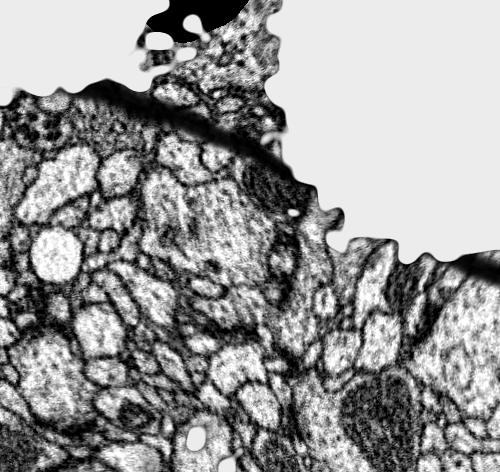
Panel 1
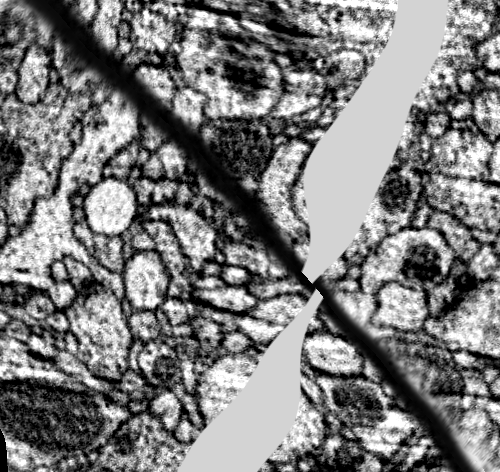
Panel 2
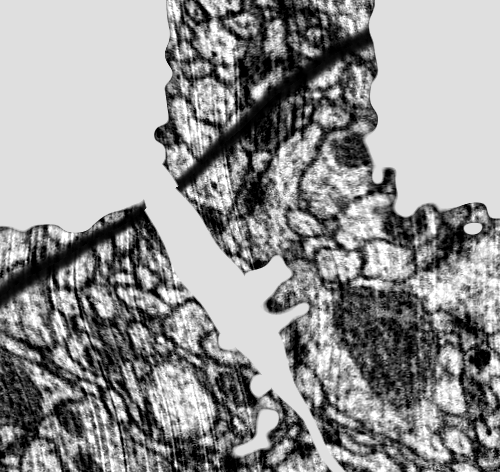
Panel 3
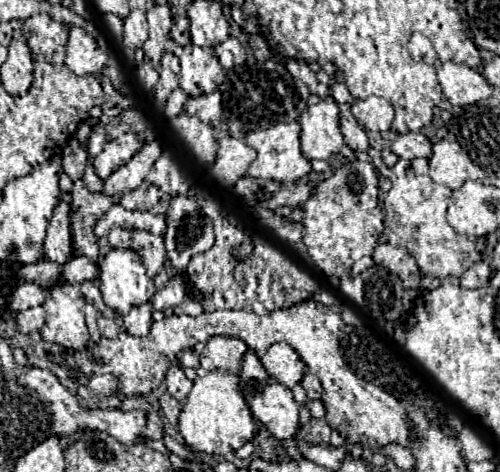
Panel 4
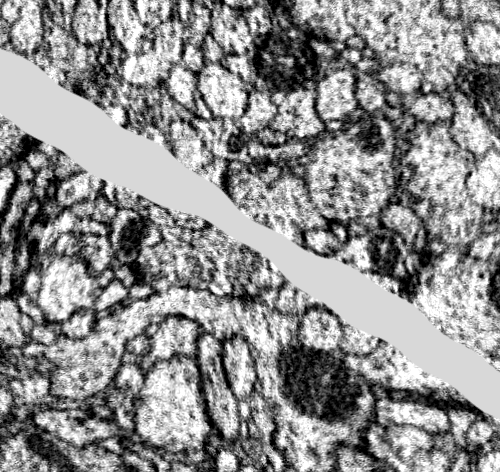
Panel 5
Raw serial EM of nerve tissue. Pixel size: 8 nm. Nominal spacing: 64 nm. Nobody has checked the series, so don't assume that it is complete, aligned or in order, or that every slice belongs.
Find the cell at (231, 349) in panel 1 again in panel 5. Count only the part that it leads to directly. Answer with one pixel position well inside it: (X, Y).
(175, 335)

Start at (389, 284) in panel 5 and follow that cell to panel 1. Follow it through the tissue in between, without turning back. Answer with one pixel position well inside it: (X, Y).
(379, 343)

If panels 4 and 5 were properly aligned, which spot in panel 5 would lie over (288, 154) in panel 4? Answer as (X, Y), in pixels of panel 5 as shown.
(302, 113)

